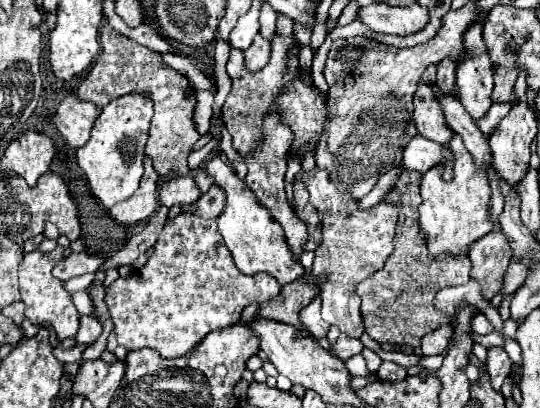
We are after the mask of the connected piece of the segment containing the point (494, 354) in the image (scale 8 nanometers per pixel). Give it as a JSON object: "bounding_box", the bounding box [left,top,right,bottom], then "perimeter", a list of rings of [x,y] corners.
{"bounding_box":[486,348,512,392],"perimeter":[[[488,348],[488,360],[486,360],[486,366],[488,366],[488,372],[490,372],[490,378],[494,382],[494,390],[500,392],[510,368],[512,368],[512,362],[508,358],[508,354],[502,350],[502,348]]]}

